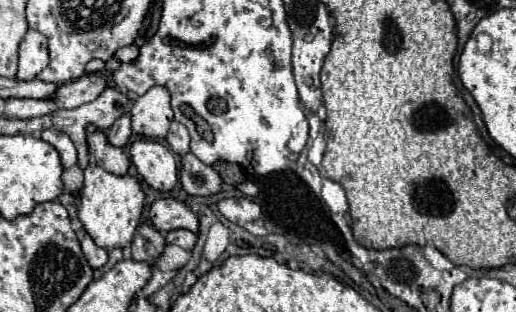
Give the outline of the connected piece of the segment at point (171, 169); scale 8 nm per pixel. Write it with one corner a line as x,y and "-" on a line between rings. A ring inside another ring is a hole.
136,140
130,146
130,158
138,174
156,190
168,192
178,182
178,168
174,154
160,142

